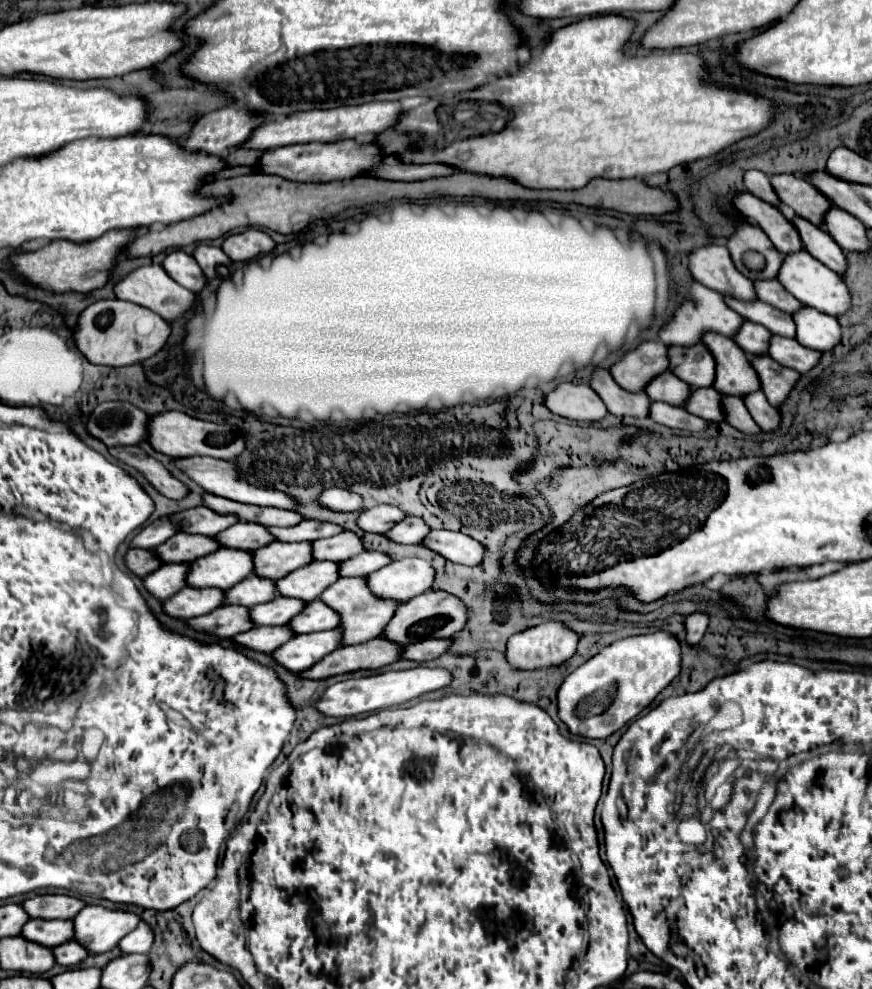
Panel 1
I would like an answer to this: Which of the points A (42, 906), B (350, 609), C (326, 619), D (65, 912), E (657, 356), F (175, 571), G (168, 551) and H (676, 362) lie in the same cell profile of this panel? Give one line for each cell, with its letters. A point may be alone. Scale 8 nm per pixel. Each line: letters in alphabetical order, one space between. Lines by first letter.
A D
B
C
E
F
G
H

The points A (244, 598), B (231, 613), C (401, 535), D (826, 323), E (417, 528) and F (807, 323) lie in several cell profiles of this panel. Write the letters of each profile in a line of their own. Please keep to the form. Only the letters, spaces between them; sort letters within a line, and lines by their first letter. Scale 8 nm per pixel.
A
B
C E
D F

